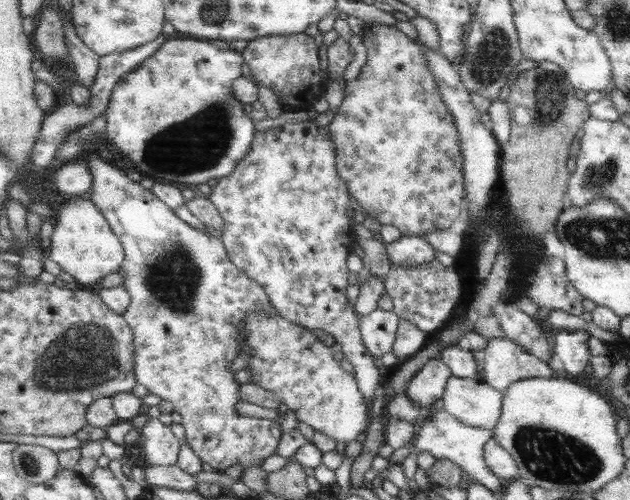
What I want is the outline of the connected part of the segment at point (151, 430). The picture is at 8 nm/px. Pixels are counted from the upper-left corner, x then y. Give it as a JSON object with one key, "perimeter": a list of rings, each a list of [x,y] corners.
{"perimeter":[[[155,413],[142,428],[141,456],[145,466],[176,466],[181,442],[171,425],[162,424]]]}

